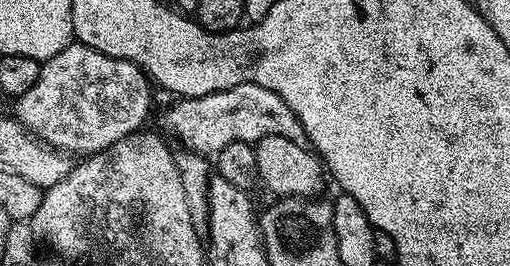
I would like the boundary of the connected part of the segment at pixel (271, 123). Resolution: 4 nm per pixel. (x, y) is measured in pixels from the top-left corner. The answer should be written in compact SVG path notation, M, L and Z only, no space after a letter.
M242 83L229 90L206 94L203 97L188 97L176 100L176 105L167 113L167 125L175 132L184 150L202 155L214 155L228 143L260 141L269 135L281 135L293 139L293 143L307 145L305 127L281 95L254 83Z

